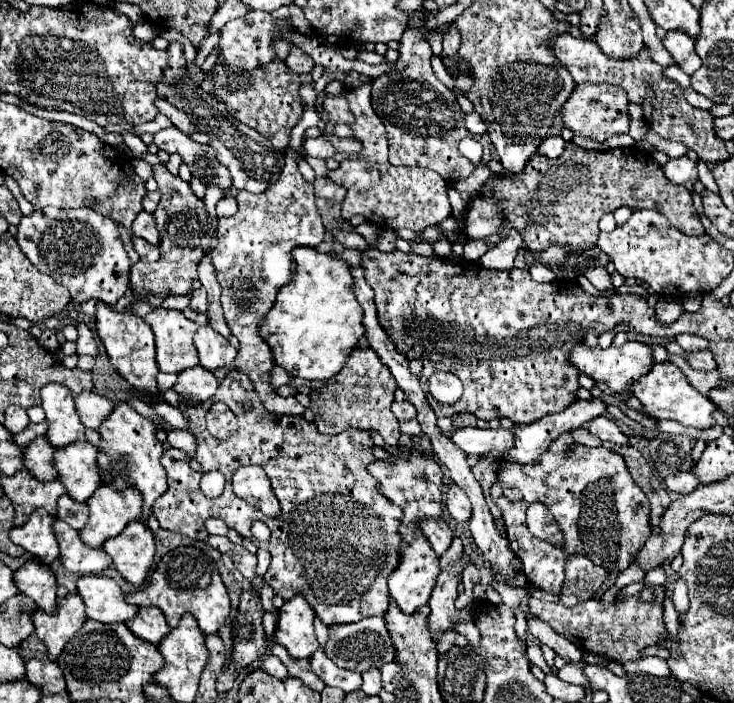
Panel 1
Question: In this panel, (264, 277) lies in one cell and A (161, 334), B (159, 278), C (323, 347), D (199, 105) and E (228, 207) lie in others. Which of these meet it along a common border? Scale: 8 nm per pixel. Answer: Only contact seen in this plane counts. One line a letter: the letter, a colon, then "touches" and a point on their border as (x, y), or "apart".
A: apart
B: touches (214, 241)
C: touches (276, 297)
D: touches (273, 182)
E: touches (234, 213)

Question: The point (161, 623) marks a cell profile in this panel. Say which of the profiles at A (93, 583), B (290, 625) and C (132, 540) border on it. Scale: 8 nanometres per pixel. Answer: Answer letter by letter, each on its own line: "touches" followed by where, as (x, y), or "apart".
A: touches (133, 617)
B: apart
C: apart

